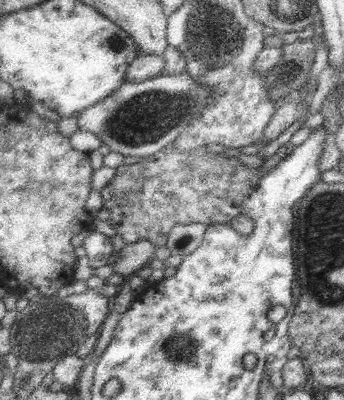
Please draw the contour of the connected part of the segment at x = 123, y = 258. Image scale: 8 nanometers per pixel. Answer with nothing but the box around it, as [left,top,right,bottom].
[114,240,157,275]

